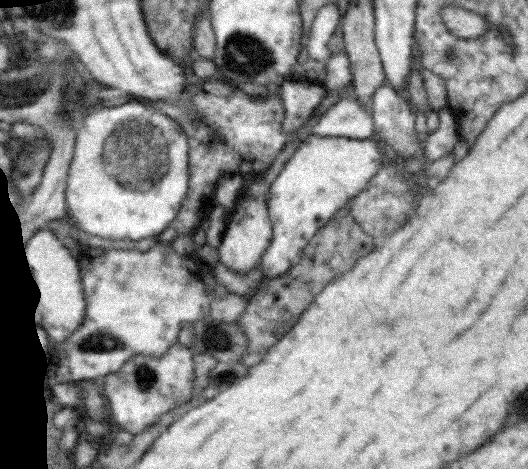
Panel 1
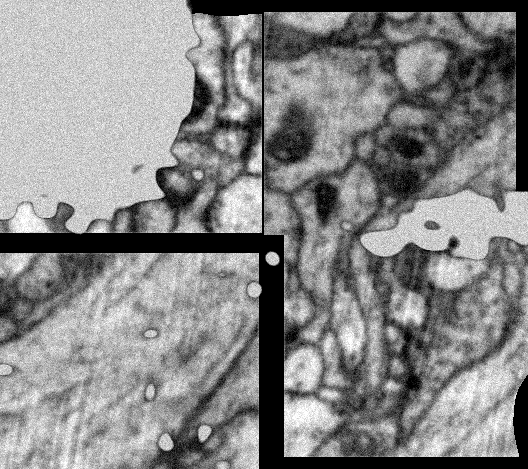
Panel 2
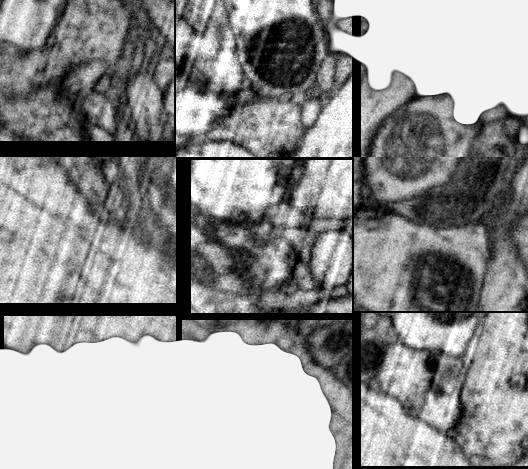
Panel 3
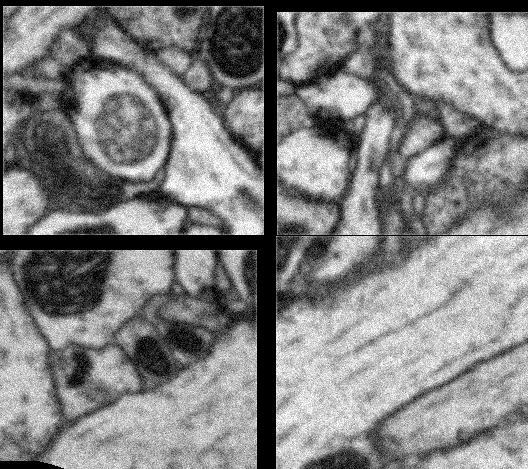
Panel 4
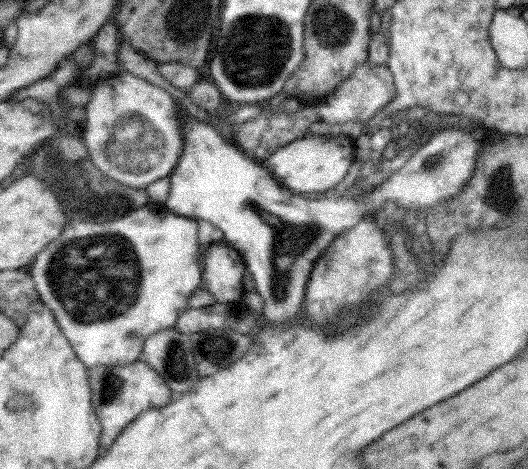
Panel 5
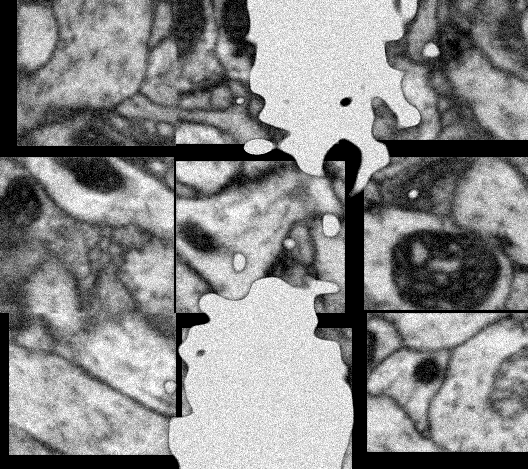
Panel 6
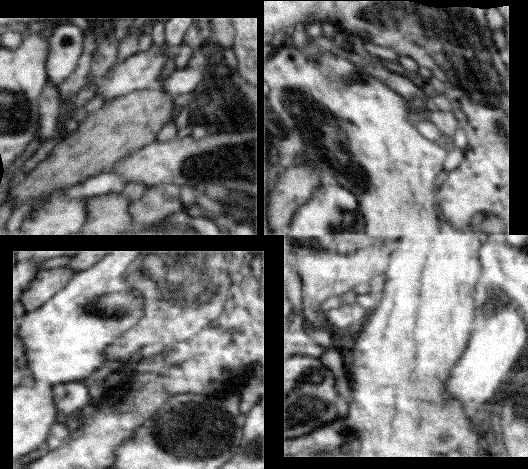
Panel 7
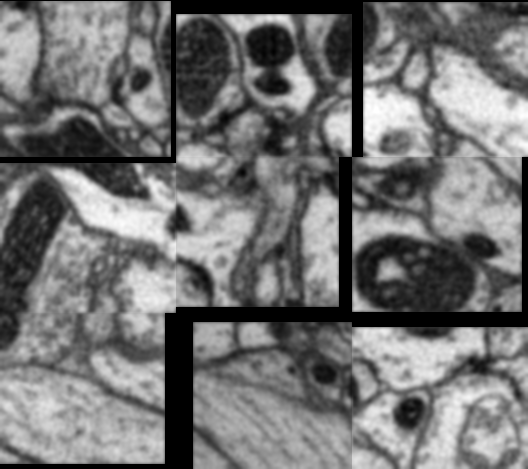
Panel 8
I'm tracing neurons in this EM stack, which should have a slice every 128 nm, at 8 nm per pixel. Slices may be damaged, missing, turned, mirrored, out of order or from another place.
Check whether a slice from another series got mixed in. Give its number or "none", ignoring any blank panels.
7

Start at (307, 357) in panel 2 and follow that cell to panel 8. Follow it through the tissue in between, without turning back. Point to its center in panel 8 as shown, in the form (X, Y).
(142, 94)

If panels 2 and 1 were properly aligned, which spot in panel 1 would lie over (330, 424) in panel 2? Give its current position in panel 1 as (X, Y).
(386, 168)

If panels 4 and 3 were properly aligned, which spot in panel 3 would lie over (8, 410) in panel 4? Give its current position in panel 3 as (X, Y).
(499, 429)

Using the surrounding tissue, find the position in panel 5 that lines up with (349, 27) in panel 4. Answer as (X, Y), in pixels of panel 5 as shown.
(355, 39)

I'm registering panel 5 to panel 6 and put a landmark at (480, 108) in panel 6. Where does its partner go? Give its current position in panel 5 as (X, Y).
(54, 128)

